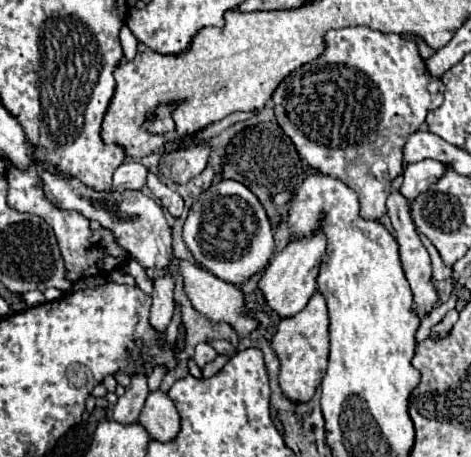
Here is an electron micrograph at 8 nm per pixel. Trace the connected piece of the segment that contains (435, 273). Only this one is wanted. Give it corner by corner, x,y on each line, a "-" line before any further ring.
420,234
421,241
423,245
426,247
427,251
430,254
431,262
432,262
432,278
435,282
442,281
448,279
452,275
452,268
446,267
441,260
439,253
436,248
431,244
431,241
428,240
426,236

